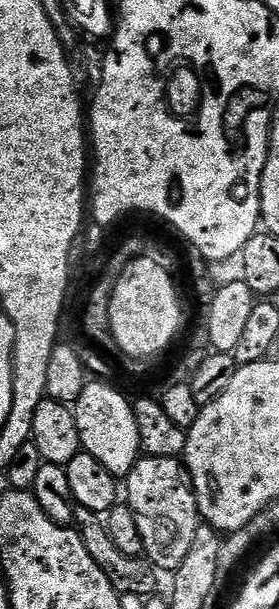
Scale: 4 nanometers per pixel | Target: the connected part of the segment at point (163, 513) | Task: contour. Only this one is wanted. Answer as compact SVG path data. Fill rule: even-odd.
M141 456L126 478L126 504L134 511L134 520L138 523L138 532L142 534L144 557L151 561L157 570L165 569L168 575L175 574L178 567L186 560L186 554L194 543L202 524L200 508L196 502L196 492L192 490L192 476L180 457Z

